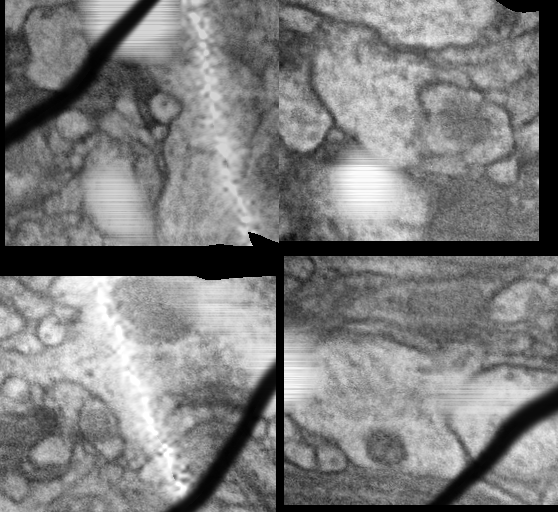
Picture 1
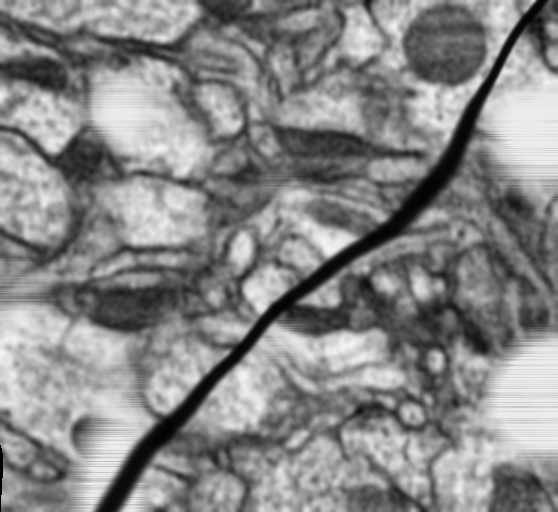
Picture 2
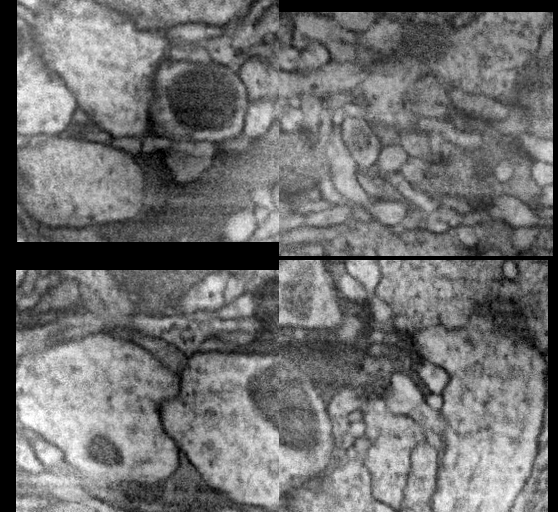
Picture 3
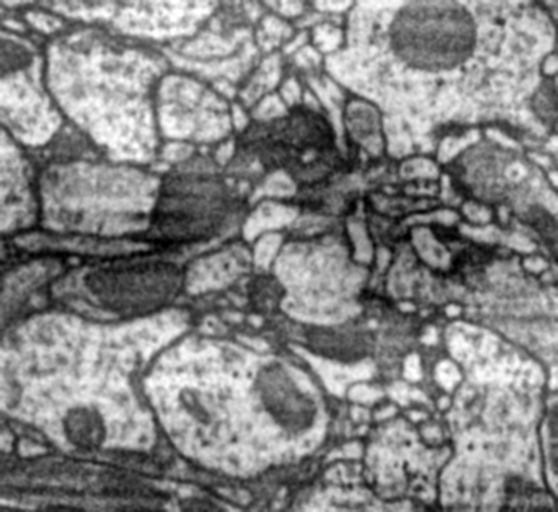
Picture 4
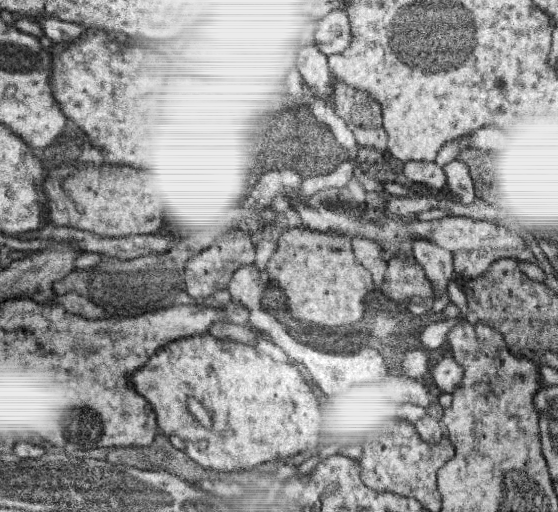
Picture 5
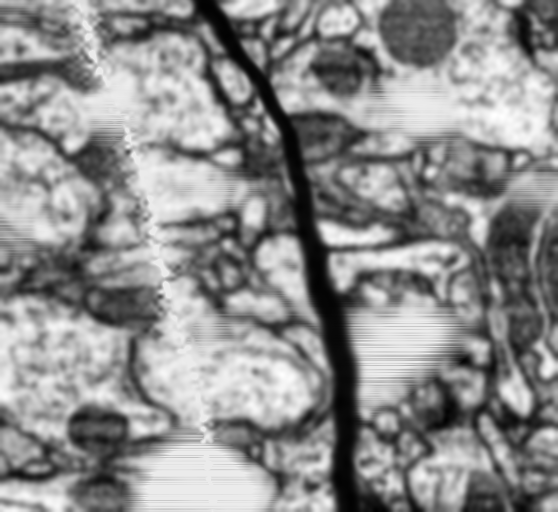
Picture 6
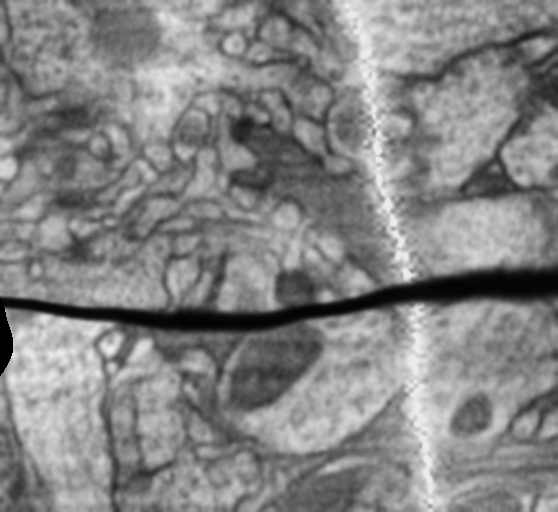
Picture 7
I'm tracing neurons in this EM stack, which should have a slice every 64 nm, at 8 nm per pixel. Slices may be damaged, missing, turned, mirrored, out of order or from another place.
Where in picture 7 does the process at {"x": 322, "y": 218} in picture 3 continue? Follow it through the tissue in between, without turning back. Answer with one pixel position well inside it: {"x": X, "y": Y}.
{"x": 207, "y": 211}

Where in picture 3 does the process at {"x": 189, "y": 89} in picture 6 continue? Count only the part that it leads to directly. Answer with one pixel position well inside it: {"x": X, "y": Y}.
{"x": 108, "y": 64}

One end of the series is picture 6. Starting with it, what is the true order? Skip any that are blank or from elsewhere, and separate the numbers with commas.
6, 2, 5, 4, 1, 7, 3

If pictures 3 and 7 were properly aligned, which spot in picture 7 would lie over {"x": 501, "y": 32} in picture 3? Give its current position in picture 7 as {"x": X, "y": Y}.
{"x": 48, "y": 22}

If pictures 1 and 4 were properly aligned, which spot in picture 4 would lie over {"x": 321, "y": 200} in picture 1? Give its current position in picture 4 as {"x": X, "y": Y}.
{"x": 49, "y": 195}

